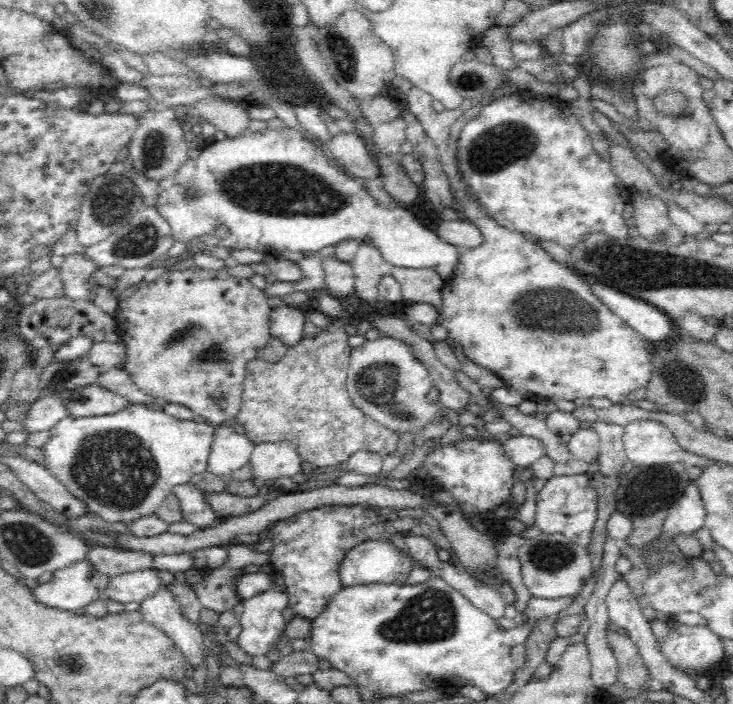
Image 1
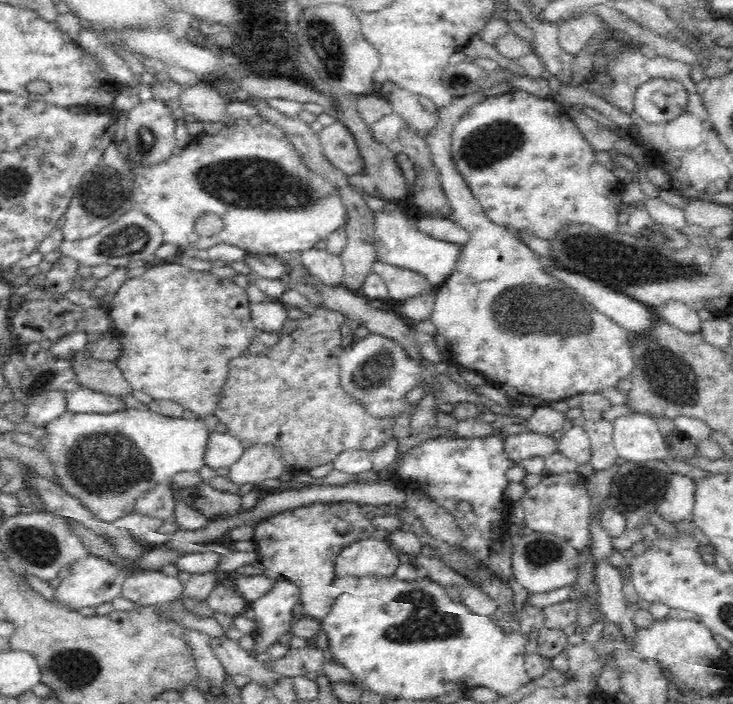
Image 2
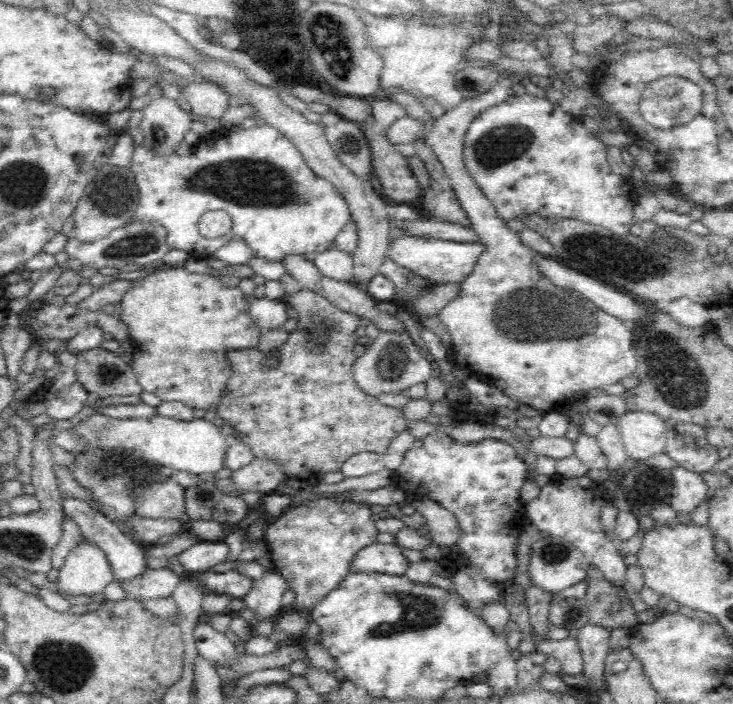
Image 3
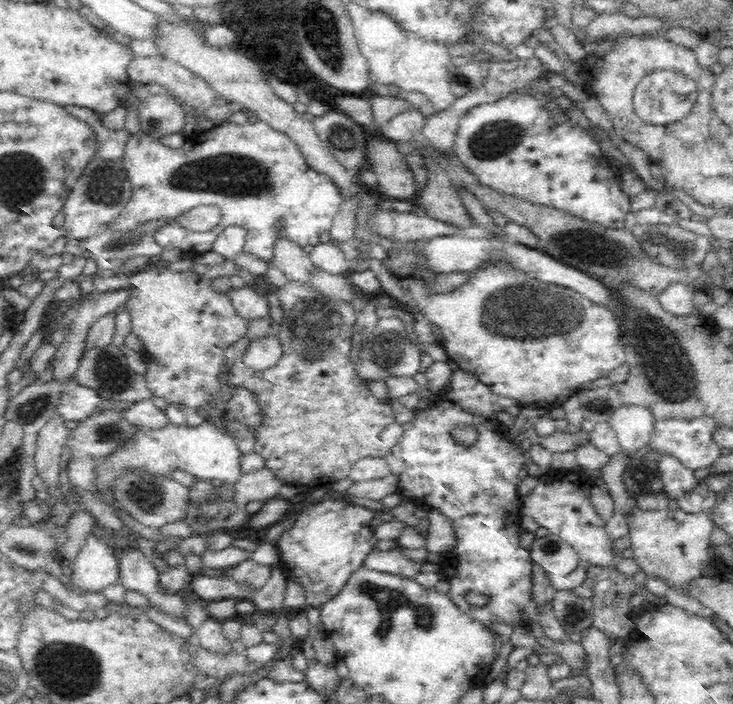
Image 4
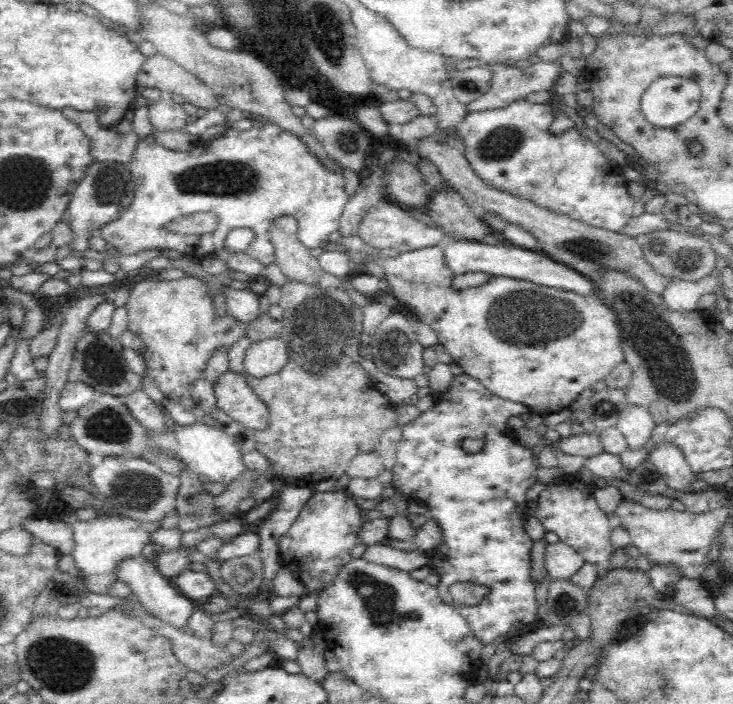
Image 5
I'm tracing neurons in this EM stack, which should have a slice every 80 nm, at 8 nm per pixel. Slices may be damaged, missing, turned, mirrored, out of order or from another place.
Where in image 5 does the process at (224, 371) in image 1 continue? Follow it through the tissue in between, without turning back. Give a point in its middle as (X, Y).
(176, 321)

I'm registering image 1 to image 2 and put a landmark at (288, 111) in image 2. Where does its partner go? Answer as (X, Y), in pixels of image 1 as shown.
(298, 113)

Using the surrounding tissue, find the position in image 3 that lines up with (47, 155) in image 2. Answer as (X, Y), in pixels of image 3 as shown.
(57, 157)

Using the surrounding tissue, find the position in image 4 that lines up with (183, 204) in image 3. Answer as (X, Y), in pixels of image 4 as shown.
(177, 199)

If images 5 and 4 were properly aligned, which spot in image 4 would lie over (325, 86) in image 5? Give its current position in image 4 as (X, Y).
(319, 81)

